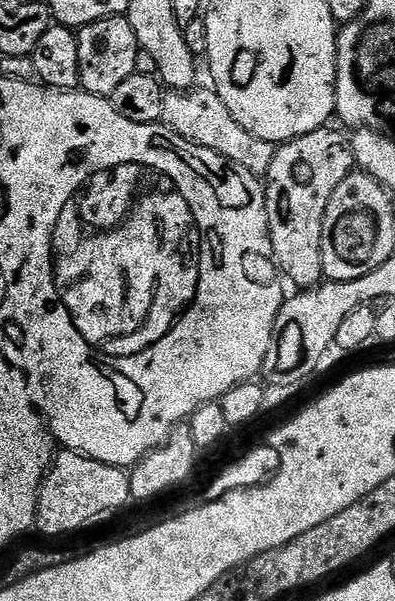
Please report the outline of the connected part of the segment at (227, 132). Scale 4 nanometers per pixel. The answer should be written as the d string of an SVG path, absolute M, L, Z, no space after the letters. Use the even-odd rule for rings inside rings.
M196 87L182 91L167 91L164 92L163 98L165 107L162 124L181 135L181 139L197 143L197 147L209 147L209 151L217 151L217 155L226 157L256 179L266 178L267 172L273 167L276 142L257 139L249 131L245 131L245 127L241 127L241 123L237 123L237 119L229 115L229 107L221 103L214 88Z

